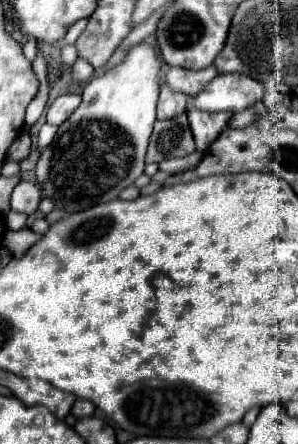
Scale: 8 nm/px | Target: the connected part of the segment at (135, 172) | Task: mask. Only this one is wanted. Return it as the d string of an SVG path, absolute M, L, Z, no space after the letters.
M141 42L135 44L117 66L87 82L81 94L83 102L71 114L71 118L59 126L53 142L41 152L41 158L37 162L37 182L43 190L43 196L51 196L57 208L63 208L67 214L73 214L79 210L87 210L95 204L109 202L117 198L123 188L131 186L135 178L141 176L145 170L145 152L149 136L153 132L155 106L163 80L165 72L159 50Z

